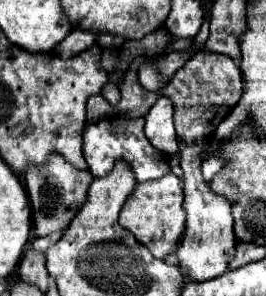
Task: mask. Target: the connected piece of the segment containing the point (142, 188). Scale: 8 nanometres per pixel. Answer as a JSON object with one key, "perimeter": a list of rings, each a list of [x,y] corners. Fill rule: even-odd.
{"perimeter":[[[168,173],[162,179],[150,183],[138,183],[120,211],[120,225],[130,231],[140,243],[144,243],[156,259],[166,259],[168,255],[176,253],[182,233],[186,229],[186,213],[182,209],[182,201],[184,191],[180,179],[174,173]]]}

